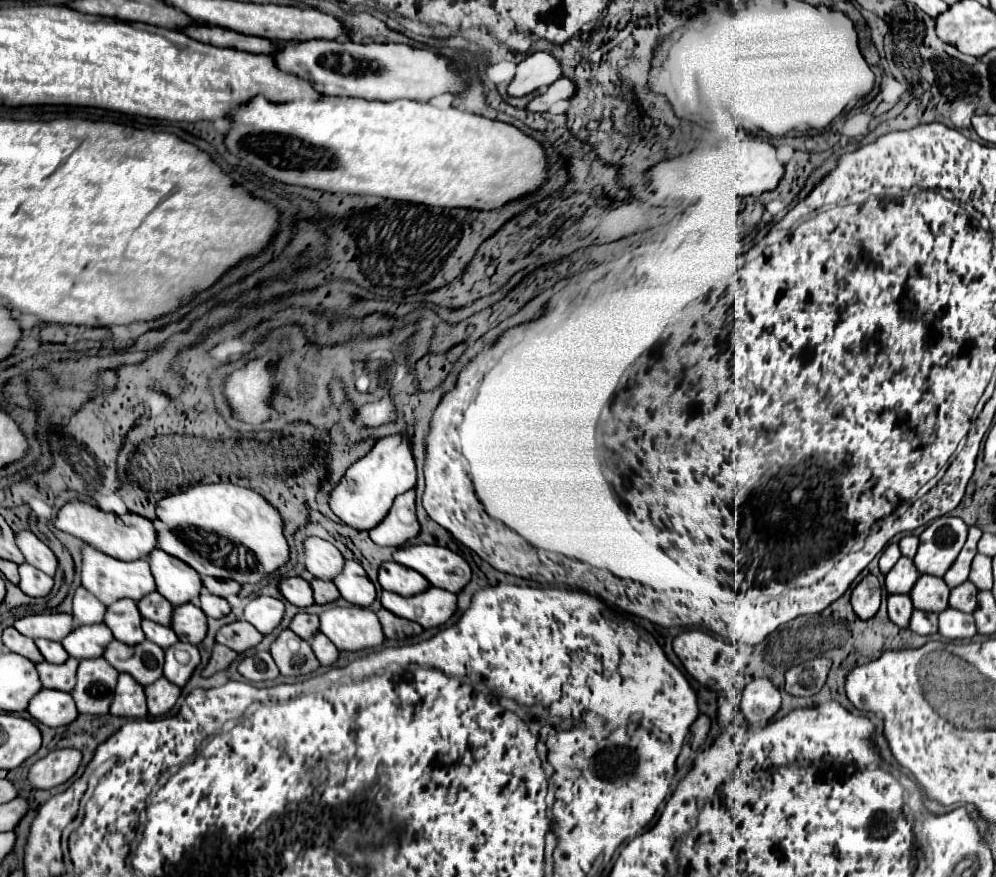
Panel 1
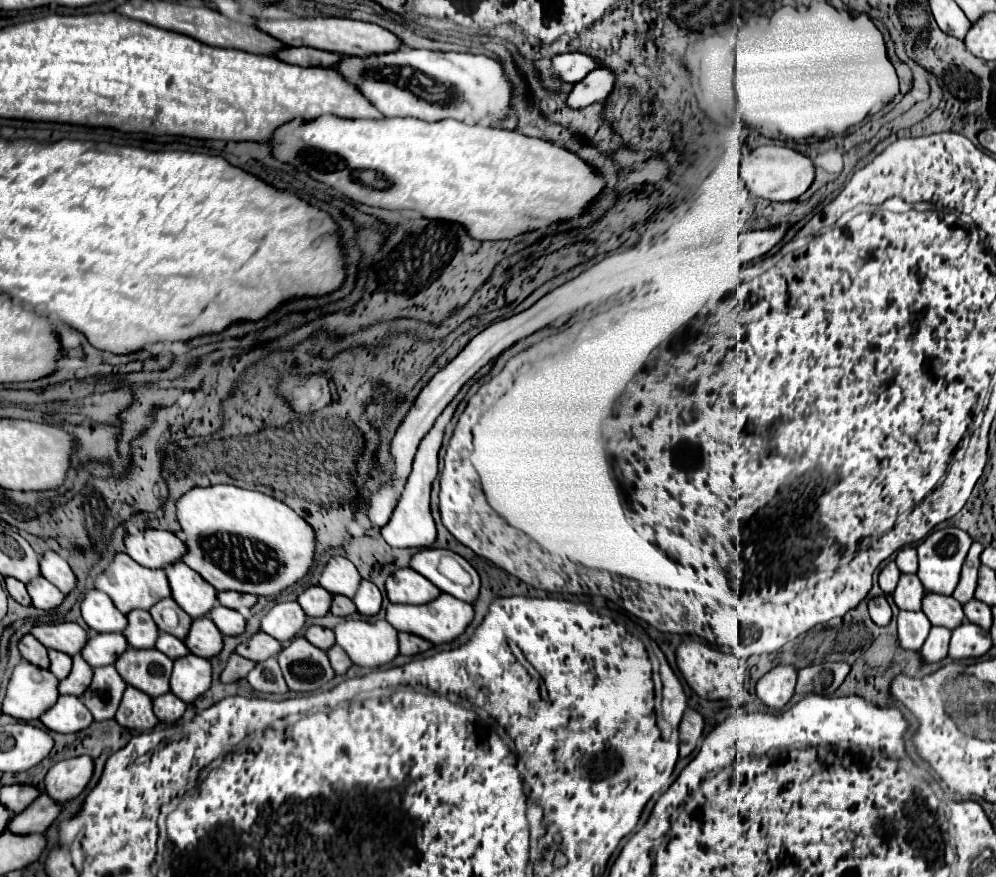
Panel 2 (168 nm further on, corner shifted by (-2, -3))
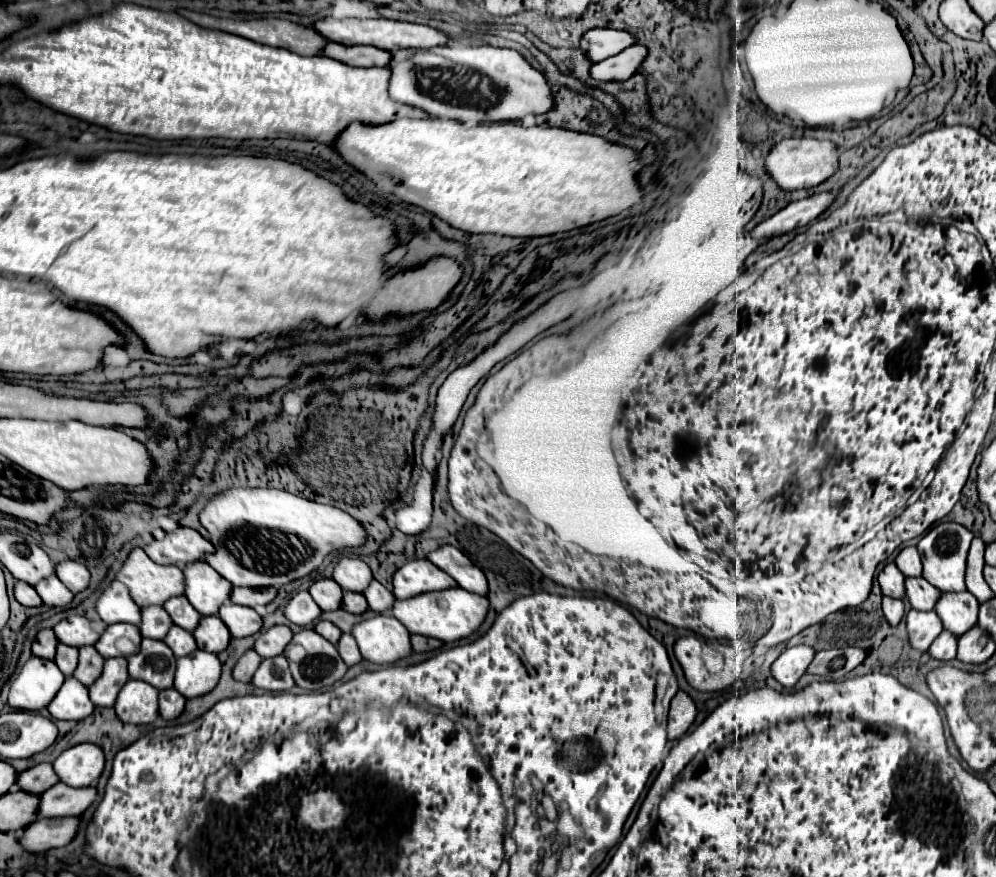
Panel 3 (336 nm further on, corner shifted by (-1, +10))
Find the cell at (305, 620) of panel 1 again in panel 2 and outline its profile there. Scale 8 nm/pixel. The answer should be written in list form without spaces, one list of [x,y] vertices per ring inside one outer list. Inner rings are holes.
[[[311,626],[307,632],[305,632],[305,638],[315,644],[317,648],[321,650],[329,650],[333,644],[335,644],[335,634],[333,630],[329,628],[321,628],[321,626]]]

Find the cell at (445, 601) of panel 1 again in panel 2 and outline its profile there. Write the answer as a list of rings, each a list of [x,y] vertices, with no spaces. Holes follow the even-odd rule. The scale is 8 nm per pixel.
[[[441,594],[439,598],[423,606],[409,606],[409,604],[387,606],[387,622],[391,626],[395,626],[399,632],[415,632],[417,636],[423,636],[433,644],[449,644],[455,638],[459,638],[465,632],[465,628],[471,624],[473,616],[475,616],[473,606],[463,600],[457,600],[451,594]]]

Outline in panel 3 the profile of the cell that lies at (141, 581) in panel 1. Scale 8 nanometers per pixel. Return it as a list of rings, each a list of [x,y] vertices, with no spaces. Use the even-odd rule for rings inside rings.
[[[134,547],[116,573],[138,607],[162,605],[174,595],[184,595],[184,575],[176,565],[154,563],[140,547]]]

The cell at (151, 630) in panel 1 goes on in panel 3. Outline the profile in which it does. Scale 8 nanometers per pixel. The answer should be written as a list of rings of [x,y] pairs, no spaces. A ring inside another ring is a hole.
[[[172,625],[168,635],[164,637],[164,643],[174,651],[176,657],[182,657],[182,655],[190,655],[192,651],[196,651],[196,641],[192,637],[192,633],[188,633],[186,629],[178,627],[178,625]]]

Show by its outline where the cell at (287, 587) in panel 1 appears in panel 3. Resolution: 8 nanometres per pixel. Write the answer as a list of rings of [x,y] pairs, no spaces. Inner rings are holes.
[[[318,579],[308,591],[322,611],[334,611],[342,603],[342,587],[334,579]]]

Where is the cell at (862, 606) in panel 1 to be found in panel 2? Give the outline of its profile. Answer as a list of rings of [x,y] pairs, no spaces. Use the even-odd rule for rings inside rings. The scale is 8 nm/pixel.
[[[877,596],[877,598],[869,600],[869,614],[871,614],[871,618],[873,618],[873,622],[877,626],[887,626],[891,622],[891,618],[893,618],[891,606],[885,600],[885,596]]]

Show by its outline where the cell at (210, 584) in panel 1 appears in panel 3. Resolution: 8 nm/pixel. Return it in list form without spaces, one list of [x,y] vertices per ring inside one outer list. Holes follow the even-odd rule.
[[[232,587],[232,595],[230,601],[238,603],[238,605],[246,605],[246,607],[256,607],[256,605],[266,605],[274,599],[276,589],[274,587],[262,587],[262,589],[254,589],[254,587]]]

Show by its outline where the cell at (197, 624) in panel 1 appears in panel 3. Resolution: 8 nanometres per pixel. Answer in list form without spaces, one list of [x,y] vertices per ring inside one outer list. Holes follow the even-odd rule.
[[[218,615],[202,617],[192,635],[198,643],[198,649],[206,649],[210,653],[224,651],[230,641],[230,631],[226,631],[226,625],[222,619],[218,619]]]

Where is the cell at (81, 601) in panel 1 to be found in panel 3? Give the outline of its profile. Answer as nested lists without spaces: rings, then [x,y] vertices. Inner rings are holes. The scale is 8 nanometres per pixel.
[[[112,581],[96,601],[96,613],[106,625],[112,623],[140,623],[140,607],[134,605],[126,587],[118,581]]]

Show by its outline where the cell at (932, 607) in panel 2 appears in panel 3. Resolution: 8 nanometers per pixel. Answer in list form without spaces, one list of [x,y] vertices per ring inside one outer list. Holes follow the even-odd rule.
[[[968,591],[960,593],[940,593],[934,611],[944,623],[944,629],[948,629],[954,635],[966,633],[970,627],[976,625],[978,619],[978,599],[970,595]]]

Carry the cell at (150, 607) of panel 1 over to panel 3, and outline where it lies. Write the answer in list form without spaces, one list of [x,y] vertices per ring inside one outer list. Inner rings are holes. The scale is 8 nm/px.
[[[178,595],[178,597],[170,597],[164,605],[166,613],[170,615],[170,619],[174,621],[174,625],[186,629],[186,631],[194,631],[194,627],[198,625],[198,619],[202,617],[190,603],[184,595]]]

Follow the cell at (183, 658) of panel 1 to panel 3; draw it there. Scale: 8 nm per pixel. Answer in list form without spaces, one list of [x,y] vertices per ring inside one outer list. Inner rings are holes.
[[[198,649],[176,661],[174,687],[182,691],[186,699],[212,691],[218,679],[220,679],[220,661],[214,653]]]

